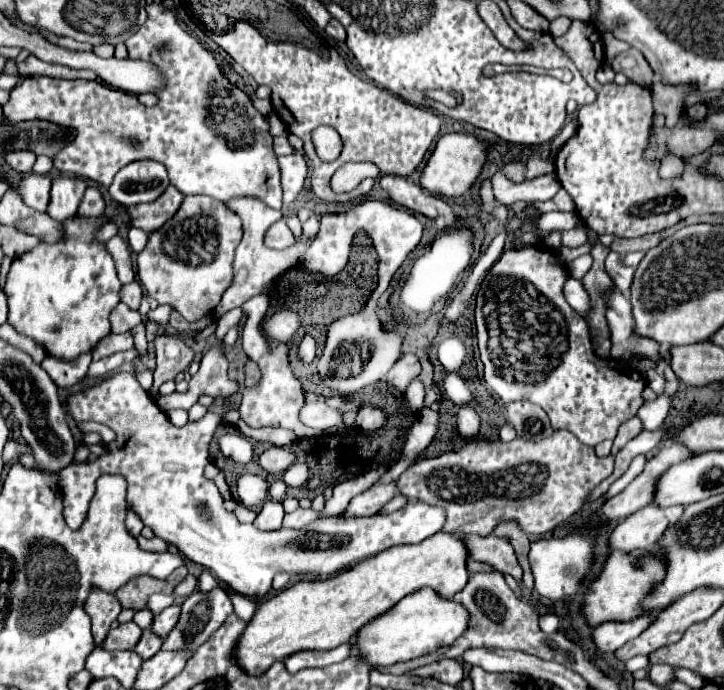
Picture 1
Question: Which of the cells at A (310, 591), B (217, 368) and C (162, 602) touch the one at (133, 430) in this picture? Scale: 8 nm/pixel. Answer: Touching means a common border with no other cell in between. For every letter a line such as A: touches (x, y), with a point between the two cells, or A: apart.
A: touches (383, 550)
B: touches (158, 405)
C: apart

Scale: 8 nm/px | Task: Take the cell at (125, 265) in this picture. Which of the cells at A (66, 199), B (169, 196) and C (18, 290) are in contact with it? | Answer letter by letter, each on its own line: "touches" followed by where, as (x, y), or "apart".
A: apart
B: apart
C: touches (114, 264)

